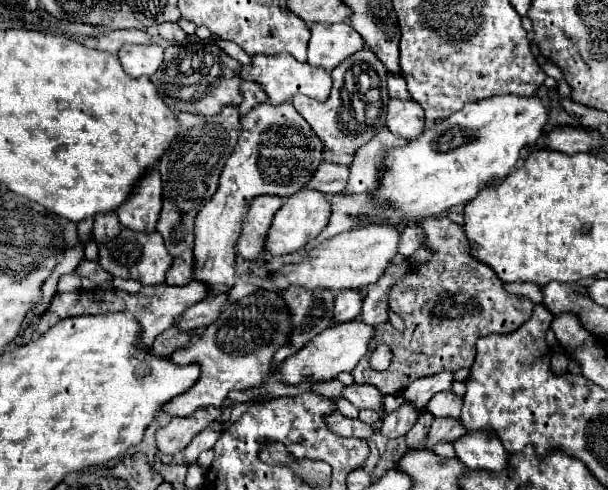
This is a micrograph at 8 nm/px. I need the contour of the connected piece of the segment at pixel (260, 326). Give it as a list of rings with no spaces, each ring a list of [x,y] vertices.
[[[258,291],[232,305],[228,305],[220,317],[204,329],[204,333],[194,335],[184,347],[170,355],[174,365],[200,365],[198,381],[186,391],[168,401],[162,407],[164,413],[172,417],[190,417],[196,409],[214,405],[220,407],[228,391],[244,391],[258,387],[266,375],[270,375],[270,359],[274,351],[288,343],[290,321],[288,309],[284,309],[284,299],[276,291]]]

